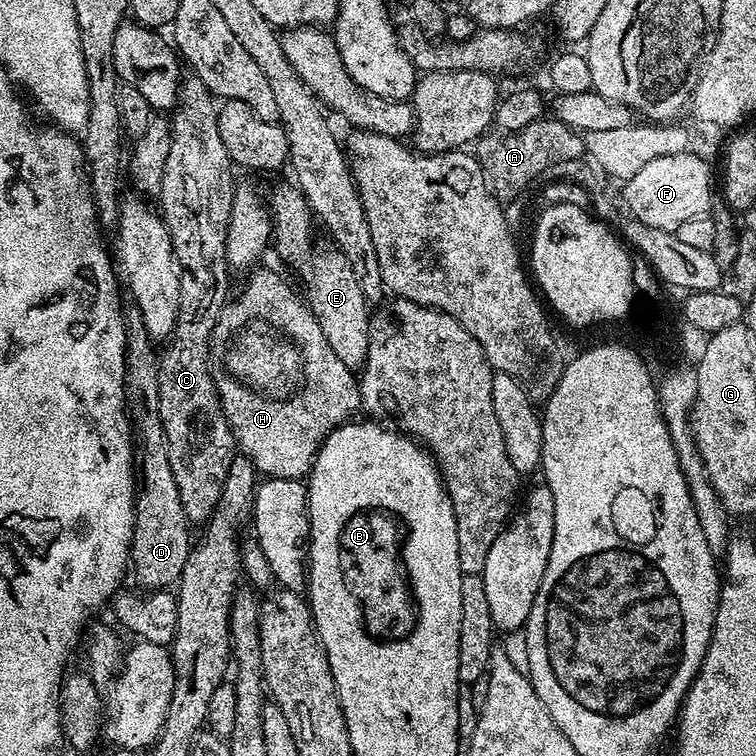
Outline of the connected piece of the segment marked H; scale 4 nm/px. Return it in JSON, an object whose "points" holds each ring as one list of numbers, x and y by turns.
{"points":[[240,290,235,293,234,302,225,304,223,310,220,311,218,322,212,331,212,377,216,383,226,418,230,422,233,434,236,435,239,451,247,456,261,473,264,471,264,474,272,476,304,478,311,473,312,463,316,460,316,455,320,453,320,446,328,437,328,433,339,428,349,418,355,417,352,415,355,414,356,408,358,412,361,407,358,376,353,369,348,368,346,362,342,362,342,358,338,358,338,354,334,354,330,342,326,340,326,334,304,332,304,336,300,336,300,332,292,332,292,328,288,328,288,324,280,320,280,308,268,308,268,312,256,312,256,316,252,316,252,308,260,308,260,300,244,300,244,292]]}

